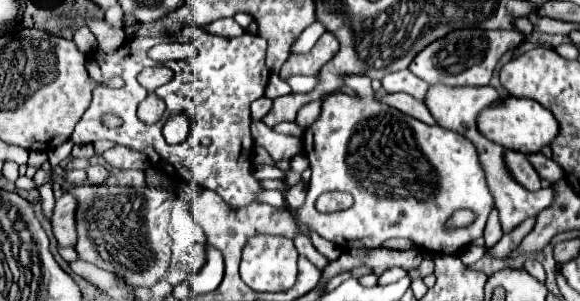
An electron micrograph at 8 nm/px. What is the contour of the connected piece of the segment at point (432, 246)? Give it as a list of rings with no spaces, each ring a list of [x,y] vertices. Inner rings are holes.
[[[361,78],[361,88],[355,90],[355,96],[343,94],[341,100],[337,100],[333,106],[337,106],[337,108],[325,108],[325,110],[329,110],[329,112],[327,112],[325,116],[319,116],[317,122],[313,122],[313,124],[305,130],[305,134],[303,134],[303,150],[305,150],[305,156],[307,156],[307,160],[309,160],[309,166],[311,166],[311,172],[313,172],[313,174],[311,174],[311,182],[309,182],[309,190],[307,190],[305,204],[303,204],[301,208],[293,210],[293,218],[297,220],[299,226],[305,226],[307,230],[317,232],[321,238],[335,242],[335,244],[337,244],[339,248],[343,248],[343,250],[347,250],[347,248],[363,248],[363,246],[365,246],[365,248],[377,248],[377,246],[381,246],[387,238],[407,238],[407,240],[411,240],[411,242],[413,242],[419,250],[423,250],[423,252],[455,254],[455,252],[459,252],[463,246],[471,244],[475,238],[483,236],[485,222],[487,222],[487,218],[489,218],[489,214],[491,214],[495,202],[493,202],[491,190],[489,190],[489,186],[487,186],[485,172],[483,172],[483,168],[481,168],[481,164],[479,164],[477,150],[475,150],[473,142],[469,142],[469,138],[465,138],[465,136],[461,136],[461,134],[457,134],[457,132],[453,132],[453,130],[447,130],[447,128],[443,128],[443,126],[439,126],[439,124],[435,124],[435,126],[423,124],[423,122],[419,122],[419,120],[415,120],[415,118],[411,118],[411,116],[407,116],[407,114],[399,114],[399,112],[397,112],[395,108],[391,108],[391,106],[385,106],[385,102],[381,102],[379,98],[375,98],[375,92],[373,92],[373,88],[371,88],[371,80],[369,80],[369,78]],[[331,190],[341,190],[341,192],[353,194],[353,198],[355,198],[353,206],[351,206],[349,210],[333,212],[333,214],[321,214],[321,212],[317,212],[317,210],[315,210],[315,200],[317,200],[323,192],[331,192]],[[459,208],[469,208],[469,210],[475,214],[475,220],[473,220],[469,226],[463,226],[463,228],[449,228],[449,226],[447,226],[447,220],[449,220],[451,214],[457,212]]]

